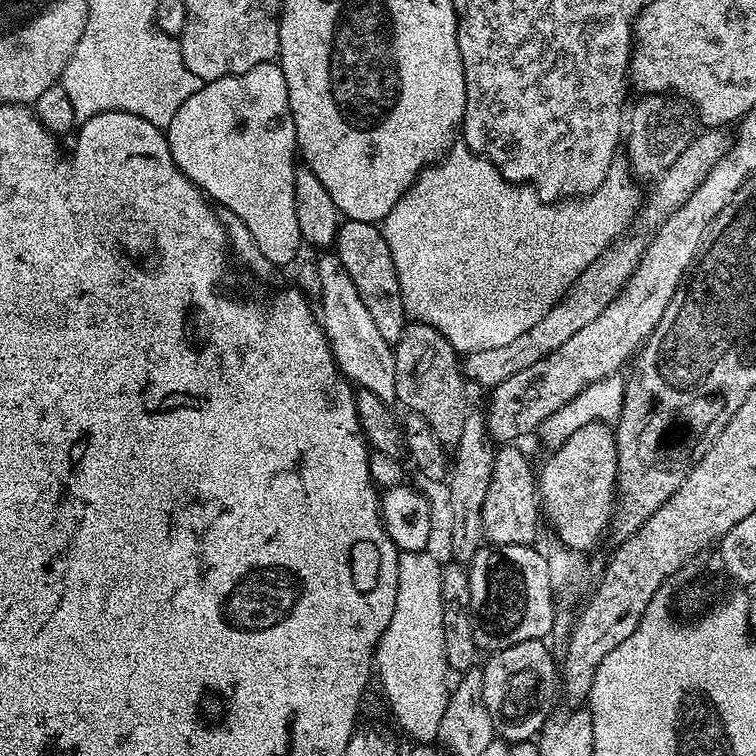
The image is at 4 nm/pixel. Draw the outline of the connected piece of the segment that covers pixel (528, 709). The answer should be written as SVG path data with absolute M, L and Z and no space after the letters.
M527 640L500 646L482 664L482 698L493 720L495 735L505 742L539 737L553 715L556 696L558 700L558 660L546 645L544 640Z

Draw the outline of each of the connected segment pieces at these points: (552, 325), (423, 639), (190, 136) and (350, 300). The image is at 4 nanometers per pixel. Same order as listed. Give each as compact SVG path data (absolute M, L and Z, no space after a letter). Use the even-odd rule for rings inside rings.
M624 238L613 244L592 262L581 276L576 277L571 288L564 293L564 298L559 300L538 323L530 326L526 334L514 338L514 342L506 346L467 353L462 360L465 381L473 385L481 384L485 390L494 389L510 379L513 374L518 374L518 370L526 370L526 366L534 366L534 362L543 360L552 352L557 352L566 341L574 338L574 334L578 334L578 330L582 330L582 326L590 326L590 322L594 322L598 314L605 312L610 302L614 302L616 295L628 285L628 280L638 266L642 244L628 239Z
M431 551L401 552L398 558L398 598L394 602L394 616L376 645L374 668L384 687L388 708L396 715L400 728L420 746L428 746L437 739L439 723L446 713L450 695L450 669L447 662L446 642L443 638L442 564L431 556Z
M262 63L245 73L201 83L200 89L178 106L166 135L180 172L194 181L209 201L228 208L224 210L244 223L269 265L288 264L299 254L302 241L294 210L296 127L279 63Z
M332 250L323 251L316 262L316 272L320 284L320 308L318 304L318 314L321 324L324 327L324 333L327 334L328 343L332 348L332 354L339 365L341 373L348 377L351 383L357 387L366 388L372 394L381 398L386 405L393 405L397 399L397 387L395 386L395 365L396 353L393 345L386 342L386 338L379 333L375 321L371 320L371 315L367 312L366 306L363 305L362 298L358 295L358 290L354 287L354 282L346 274L345 267L342 266L342 260L339 255ZM350 317L347 325L344 324L344 318Z

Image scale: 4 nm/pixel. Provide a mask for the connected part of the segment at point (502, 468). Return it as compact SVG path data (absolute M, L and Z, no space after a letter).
M504 446L497 451L490 478L490 490L486 490L486 502L482 506L482 522L489 545L537 543L536 535L540 532L540 524L542 528L538 480L534 475L534 468L532 470L527 458L516 446Z

